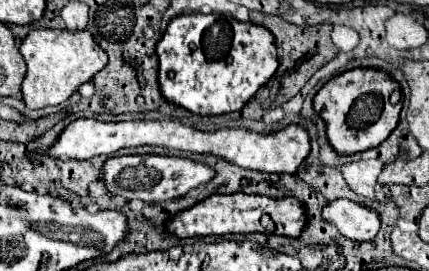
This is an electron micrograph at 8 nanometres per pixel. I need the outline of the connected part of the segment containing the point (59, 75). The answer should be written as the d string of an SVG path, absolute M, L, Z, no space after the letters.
M32 30L20 44L20 54L26 62L26 76L22 82L22 100L26 108L46 108L66 102L80 84L88 82L108 62L106 52L92 40L86 30Z

